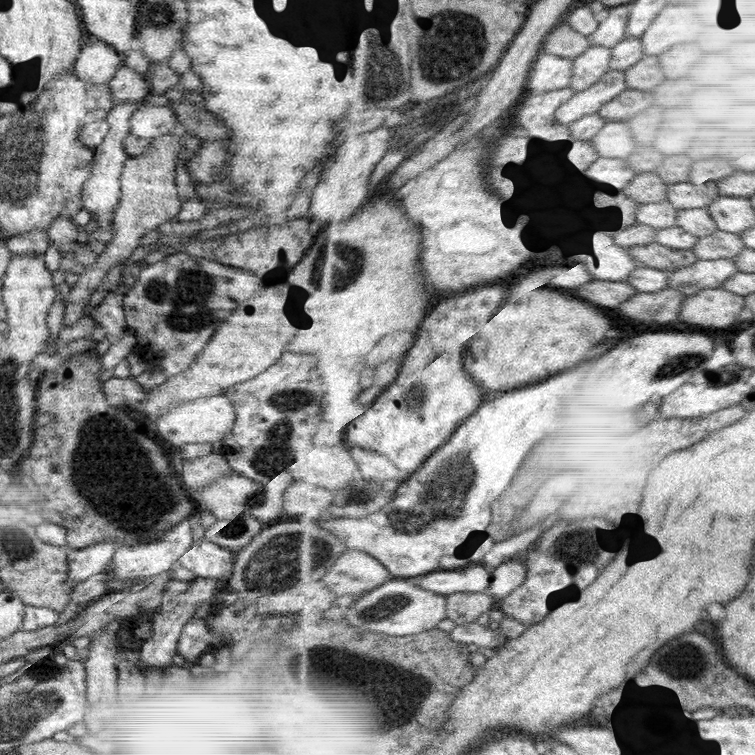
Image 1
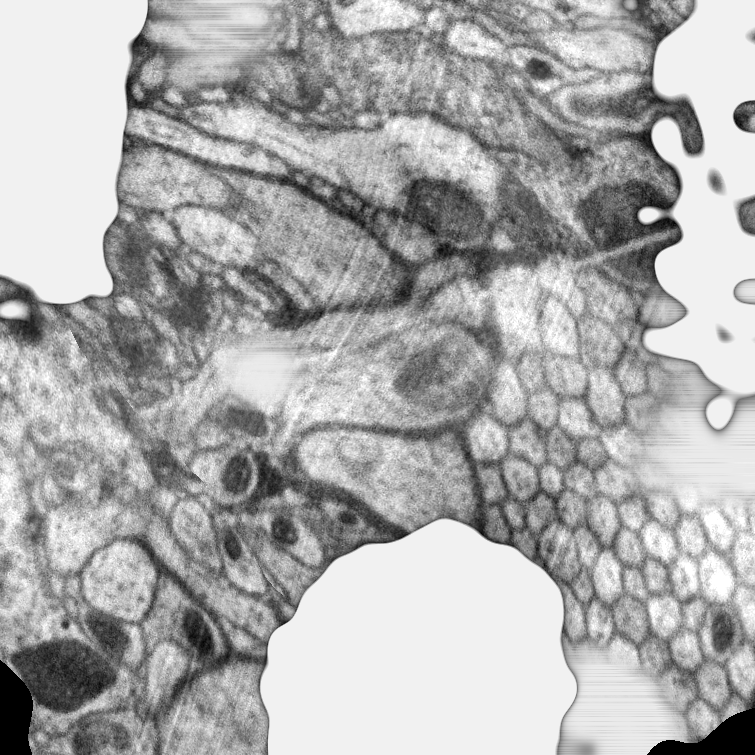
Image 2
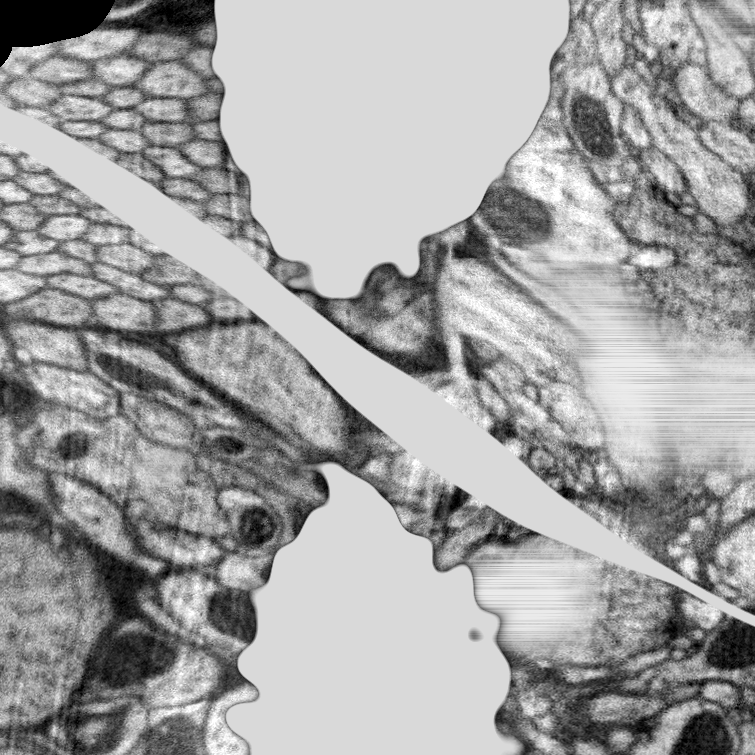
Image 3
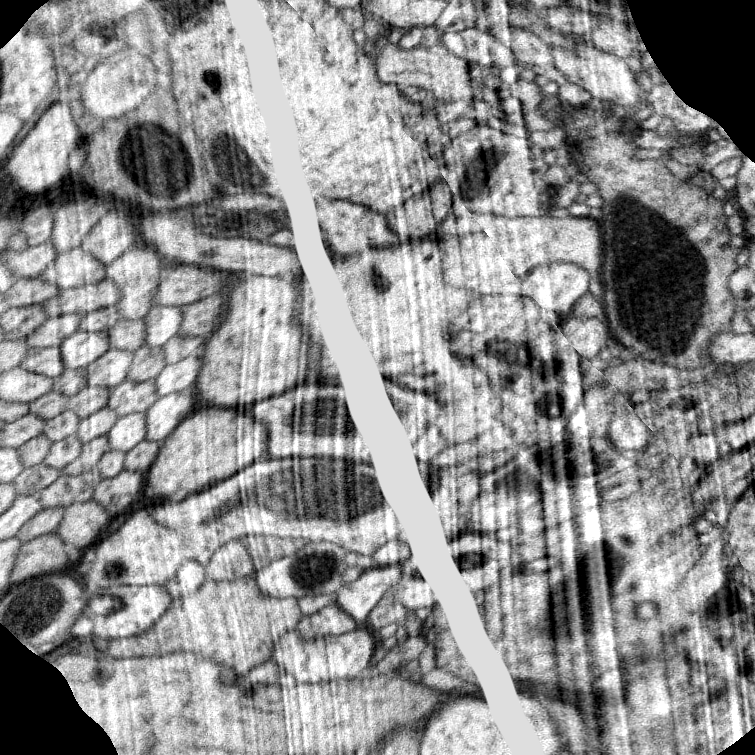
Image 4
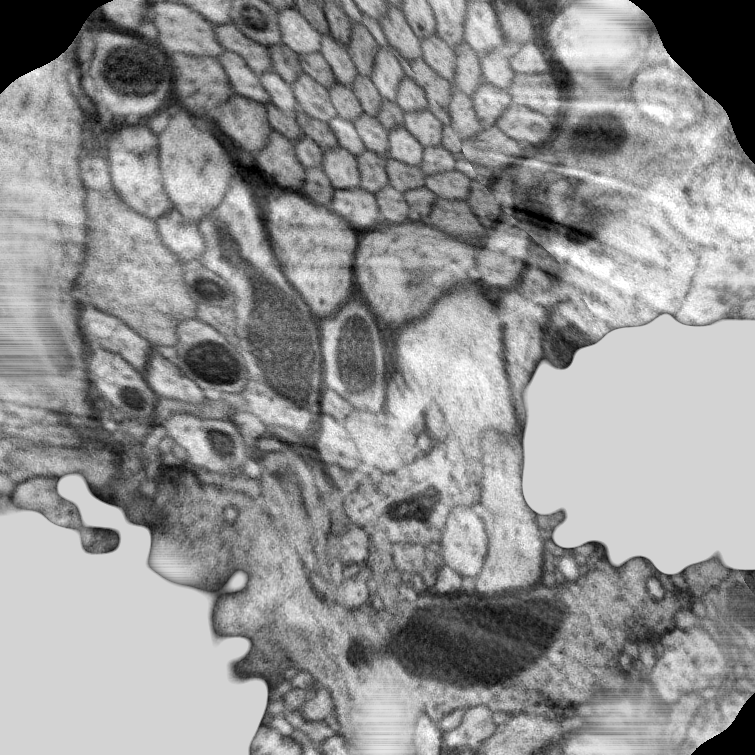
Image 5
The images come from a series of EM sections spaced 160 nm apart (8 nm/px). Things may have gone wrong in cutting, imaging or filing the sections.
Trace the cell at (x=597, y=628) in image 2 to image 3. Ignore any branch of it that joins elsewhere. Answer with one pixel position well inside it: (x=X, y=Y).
(x=28, y=243)

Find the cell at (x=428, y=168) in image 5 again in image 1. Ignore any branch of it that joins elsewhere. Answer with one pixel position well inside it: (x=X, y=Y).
(x=577, y=156)

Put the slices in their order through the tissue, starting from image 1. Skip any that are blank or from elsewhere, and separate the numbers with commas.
1, 4, 5, 3, 2

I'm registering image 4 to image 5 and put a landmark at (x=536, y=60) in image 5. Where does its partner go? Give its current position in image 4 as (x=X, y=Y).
(x=57, y=205)

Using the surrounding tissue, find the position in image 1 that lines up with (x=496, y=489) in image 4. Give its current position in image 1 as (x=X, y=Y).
(x=345, y=546)

